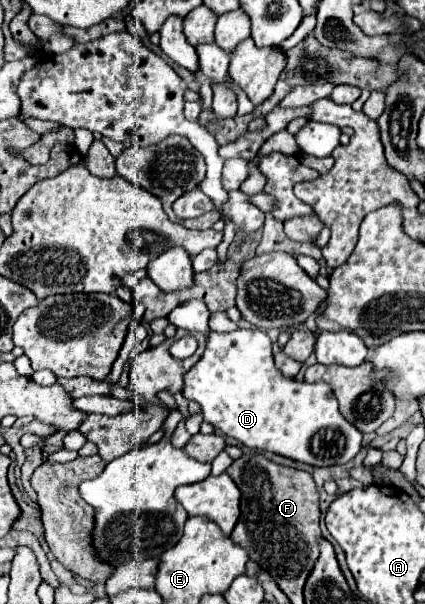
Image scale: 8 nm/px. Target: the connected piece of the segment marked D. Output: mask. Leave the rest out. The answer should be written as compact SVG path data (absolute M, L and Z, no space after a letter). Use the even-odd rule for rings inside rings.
M188 300L174 308L168 322L184 330L208 334L208 346L198 364L184 376L182 394L202 406L204 420L248 448L274 452L310 466L350 462L362 448L362 432L338 410L336 396L326 382L308 384L282 376L274 366L272 342L266 332L234 330L218 334L208 328L210 310L202 300Z

